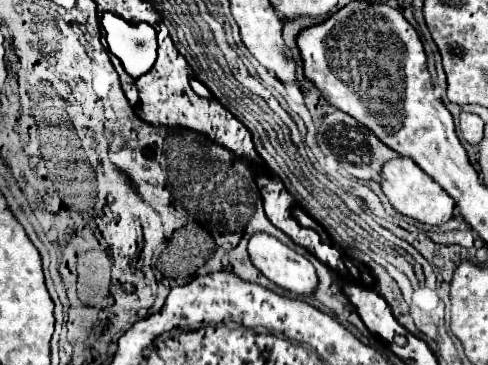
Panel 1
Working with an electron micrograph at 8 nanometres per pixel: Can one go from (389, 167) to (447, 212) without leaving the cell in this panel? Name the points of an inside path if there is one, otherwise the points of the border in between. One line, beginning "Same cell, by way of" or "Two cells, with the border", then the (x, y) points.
Same cell, by way of (415, 194)

